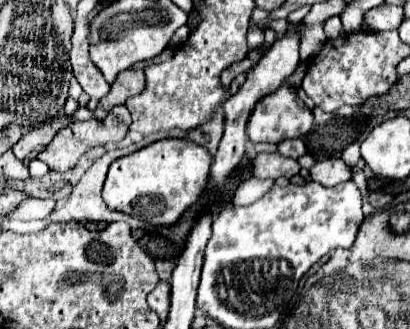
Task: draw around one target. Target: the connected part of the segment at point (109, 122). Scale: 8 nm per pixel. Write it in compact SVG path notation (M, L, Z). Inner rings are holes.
M119 105L119 107L111 109L111 113L107 115L107 119L103 119L103 121L89 119L89 121L79 121L79 123L73 123L73 125L61 129L55 135L55 139L45 147L45 151L41 151L37 155L37 159L43 161L43 163L47 163L51 171L69 171L69 169L73 169L77 165L79 157L85 155L87 151L91 151L95 147L101 147L101 145L105 145L109 141L115 141L115 143L123 141L123 137L129 131L129 125L131 125L129 109L125 105Z

